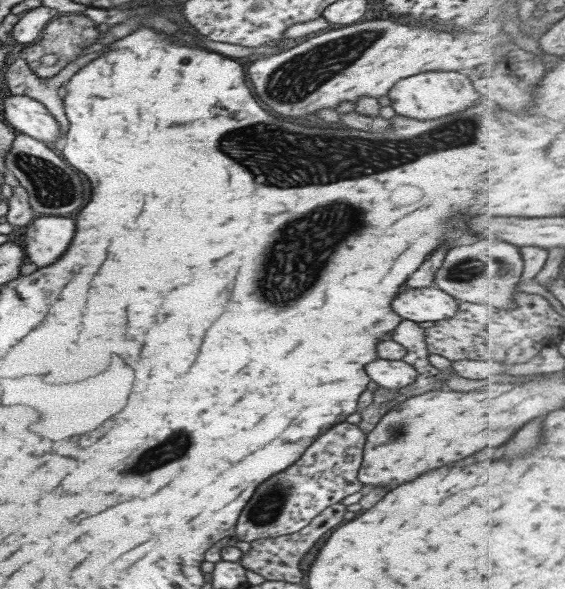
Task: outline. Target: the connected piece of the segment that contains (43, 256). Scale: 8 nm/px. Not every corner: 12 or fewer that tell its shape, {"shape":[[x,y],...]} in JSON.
{"shape":[[38,216],[24,233],[30,263],[54,263],[74,237],[72,219]]}

